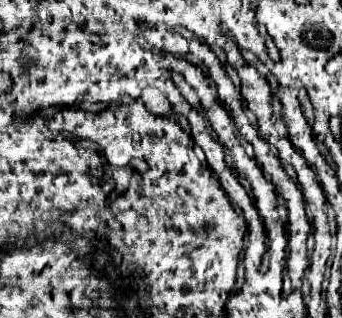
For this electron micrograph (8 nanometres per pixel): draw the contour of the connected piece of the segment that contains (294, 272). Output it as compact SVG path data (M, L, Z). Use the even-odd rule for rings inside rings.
M291 252L287 272L291 274L291 282L293 282L295 288L303 282L303 274L305 274L305 270L307 270L307 260L303 258L303 252Z

